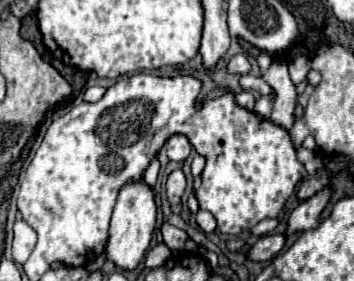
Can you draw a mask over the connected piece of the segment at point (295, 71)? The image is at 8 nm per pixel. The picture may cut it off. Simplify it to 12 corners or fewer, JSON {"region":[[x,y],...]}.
{"region":[[296,57],[288,63],[290,79],[300,85],[310,71],[310,61]]}

